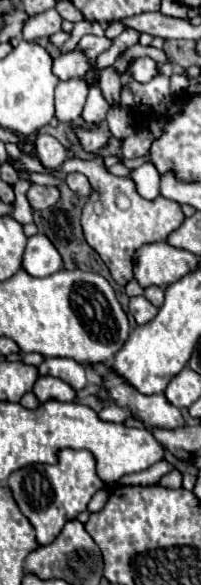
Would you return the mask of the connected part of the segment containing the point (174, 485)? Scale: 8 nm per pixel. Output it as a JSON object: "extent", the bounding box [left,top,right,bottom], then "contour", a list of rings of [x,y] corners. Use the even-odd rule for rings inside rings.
{"extent":[159,469,183,489],"contour":[[[173,469],[171,473],[167,473],[167,475],[161,477],[159,485],[163,485],[163,487],[171,487],[171,489],[179,489],[179,487],[181,487],[181,477],[183,477],[181,471]]]}

